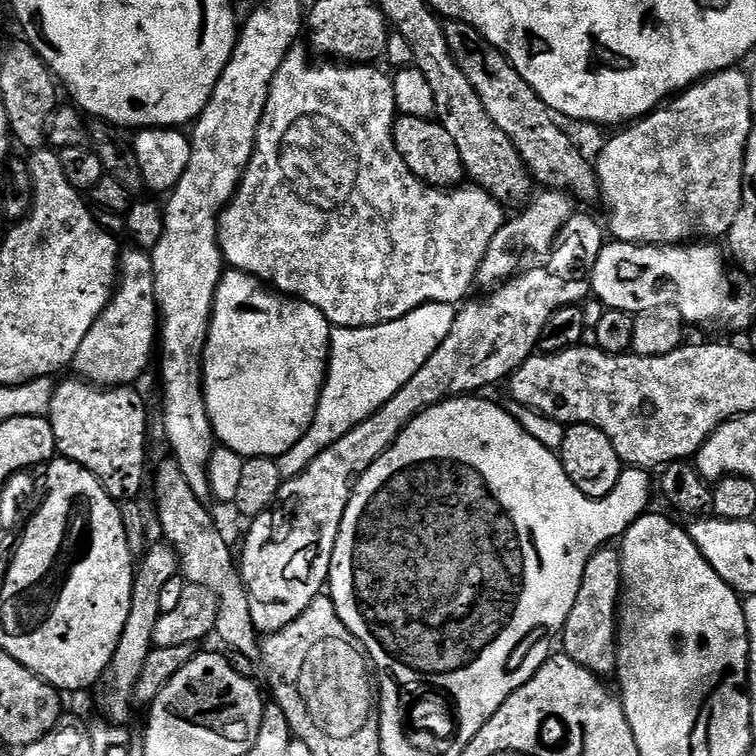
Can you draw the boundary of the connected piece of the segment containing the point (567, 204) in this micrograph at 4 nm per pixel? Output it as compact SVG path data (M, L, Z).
M564 190L544 191L548 192L542 193L541 196L539 193L521 216L516 216L513 220L511 217L505 222L490 242L478 277L479 283L481 285L484 283L488 290L495 289L532 268L541 267L557 247L562 233L567 229L568 222L574 215L573 197Z

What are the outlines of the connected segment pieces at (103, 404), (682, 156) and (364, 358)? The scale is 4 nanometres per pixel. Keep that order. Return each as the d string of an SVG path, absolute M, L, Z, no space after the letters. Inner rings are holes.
M68 380L57 389L57 400L51 409L50 419L52 428L56 431L59 455L65 461L83 464L113 489L140 492L144 488L144 479L148 476L148 408L144 405L143 398L138 393L132 392L136 390L131 387L97 386L92 382L87 383Z
M729 70L727 72L717 72L716 75L707 77L698 83L694 84L691 88L687 89L679 98L673 99L671 101L672 108L669 106L661 106L656 109L655 112L635 121L631 126L625 127L623 130L617 131L620 132L604 149L600 152L600 157L595 157L594 167L598 175L598 184L602 189L603 195L604 192L608 198L609 204L612 206L612 228L610 224L610 232L612 232L617 241L622 244L659 244L661 246L676 246L681 242L692 242L697 238L724 238L727 237L728 233L732 231L734 222L738 218L738 214L744 208L744 201L746 199L746 187L744 188L744 155L748 152L748 139L752 136L752 84L748 81L748 76L741 70Z
M424 304L394 322L354 328L347 333L348 357L340 380L329 375L320 397L320 405L310 423L303 429L296 445L279 457L280 471L285 477L299 475L320 452L326 451L360 421L368 417L398 394L412 381L452 333L458 312L450 304ZM329 379L329 380L328 380Z

